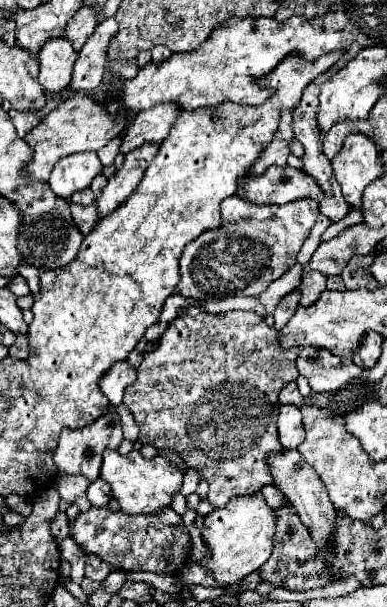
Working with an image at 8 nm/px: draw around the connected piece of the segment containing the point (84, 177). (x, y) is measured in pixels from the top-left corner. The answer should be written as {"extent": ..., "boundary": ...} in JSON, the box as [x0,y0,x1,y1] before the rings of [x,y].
{"extent":[48,152,102,200],"boundary":[[[82,152],[82,154],[72,154],[68,158],[62,158],[54,166],[48,182],[56,196],[68,200],[74,192],[88,188],[98,174],[102,174],[102,162],[98,154]]]}

